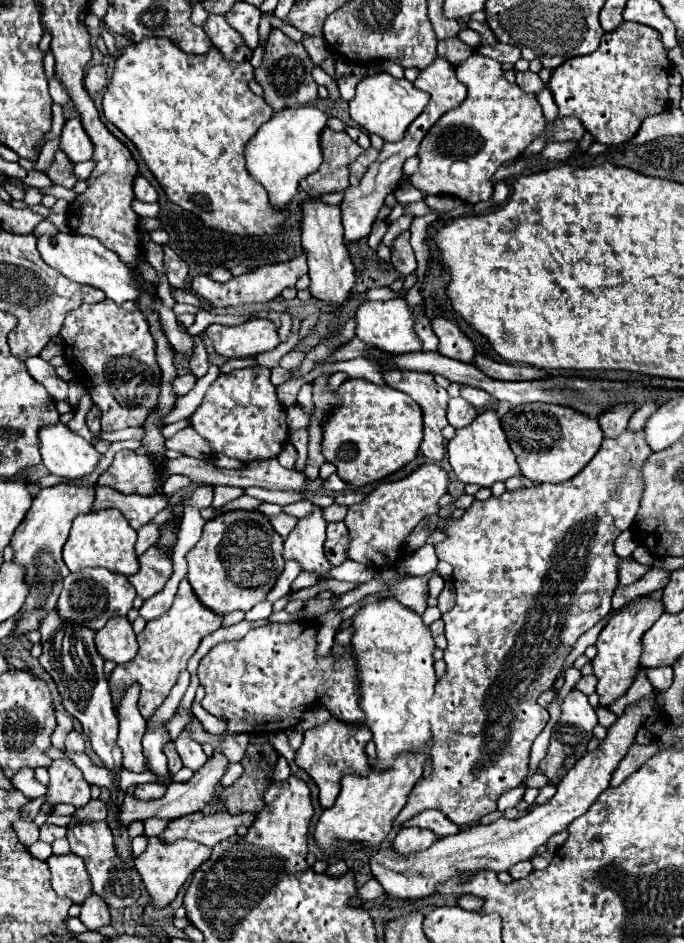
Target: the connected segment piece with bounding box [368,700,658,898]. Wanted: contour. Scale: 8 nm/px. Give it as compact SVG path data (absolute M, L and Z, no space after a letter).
M642 700L630 706L608 730L608 736L600 742L600 746L594 752L588 752L582 760L578 760L576 766L562 778L554 798L530 810L526 816L516 820L500 818L488 826L472 824L454 836L440 838L438 842L434 842L430 848L422 852L398 854L394 852L392 846L376 848L376 850L372 848L368 858L372 874L380 880L386 894L392 894L396 898L422 898L422 896L438 896L438 884L450 880L452 876L464 876L468 872L476 874L486 868L500 874L500 872L508 872L510 866L522 860L530 860L538 846L546 844L546 840L552 834L566 830L566 826L574 818L582 816L594 804L594 800L608 788L610 774L614 772L618 762L626 756L630 744L634 742L634 736L636 736L636 730L640 728L642 718L654 716L654 714L658 714L658 708L650 700Z

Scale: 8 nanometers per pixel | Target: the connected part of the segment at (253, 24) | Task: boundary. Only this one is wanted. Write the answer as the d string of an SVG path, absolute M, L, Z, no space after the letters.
M236 2L226 12L228 24L242 34L242 38L246 40L246 44L250 48L258 46L258 22L260 22L260 16L262 16L262 12L256 6L248 4L248 2Z

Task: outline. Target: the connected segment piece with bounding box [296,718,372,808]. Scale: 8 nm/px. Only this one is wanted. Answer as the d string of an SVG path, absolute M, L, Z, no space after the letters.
M330 718L328 722L306 730L300 750L296 752L296 764L304 768L320 788L320 804L322 808L330 808L340 792L340 778L346 774L366 774L370 770L368 756L364 754L366 742L372 740L372 732L366 724L348 724L338 718Z

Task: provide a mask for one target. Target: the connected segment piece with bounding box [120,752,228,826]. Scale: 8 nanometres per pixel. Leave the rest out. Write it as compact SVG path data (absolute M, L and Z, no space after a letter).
M214 752L214 756L212 756L198 772L194 772L194 776L192 776L188 782L184 782L184 784L172 782L172 784L168 786L166 794L164 794L160 800L142 802L142 800L134 800L132 794L128 792L128 794L126 794L126 800L124 800L124 804L122 804L120 822L124 822L124 826L128 826L132 820L148 820L148 818L152 818L152 816L160 816L160 818L170 818L170 820L174 820L174 818L182 818L182 816L186 816L186 814L192 814L192 812L202 810L202 808L216 796L216 786L220 784L220 778L222 778L226 766L228 766L228 760L226 760L222 754Z

